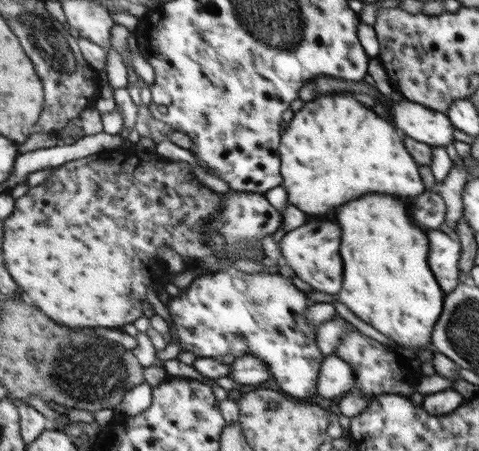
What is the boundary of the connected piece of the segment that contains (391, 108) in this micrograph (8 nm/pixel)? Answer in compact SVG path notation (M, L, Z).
M406 99L401 102L389 101L387 106L390 122L404 136L436 147L446 147L455 141L452 136L455 127L446 113Z

